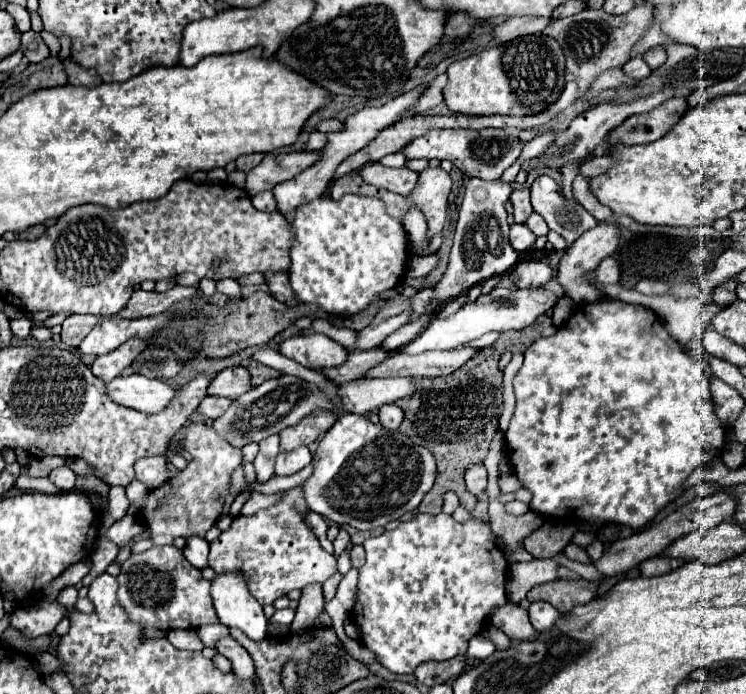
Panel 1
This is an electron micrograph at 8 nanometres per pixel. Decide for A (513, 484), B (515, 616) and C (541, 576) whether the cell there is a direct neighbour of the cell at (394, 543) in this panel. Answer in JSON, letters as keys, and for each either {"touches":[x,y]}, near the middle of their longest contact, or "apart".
{"A":"apart","B":{"touches":[495,609]},"C":{"touches":[505,583]}}

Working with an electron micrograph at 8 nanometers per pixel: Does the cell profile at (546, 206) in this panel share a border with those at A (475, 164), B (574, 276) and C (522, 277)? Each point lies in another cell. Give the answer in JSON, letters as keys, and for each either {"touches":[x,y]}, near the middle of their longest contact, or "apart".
{"A":"apart","B":{"touches":[580,235]},"C":"apart"}

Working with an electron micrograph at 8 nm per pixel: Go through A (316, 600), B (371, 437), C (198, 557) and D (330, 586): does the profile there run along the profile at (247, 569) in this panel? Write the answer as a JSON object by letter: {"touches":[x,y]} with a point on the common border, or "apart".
{"A":{"touches":[311,583]},"B":{"touches":[305,497]},"C":{"touches":[208,554]},"D":{"touches":[329,577]}}

